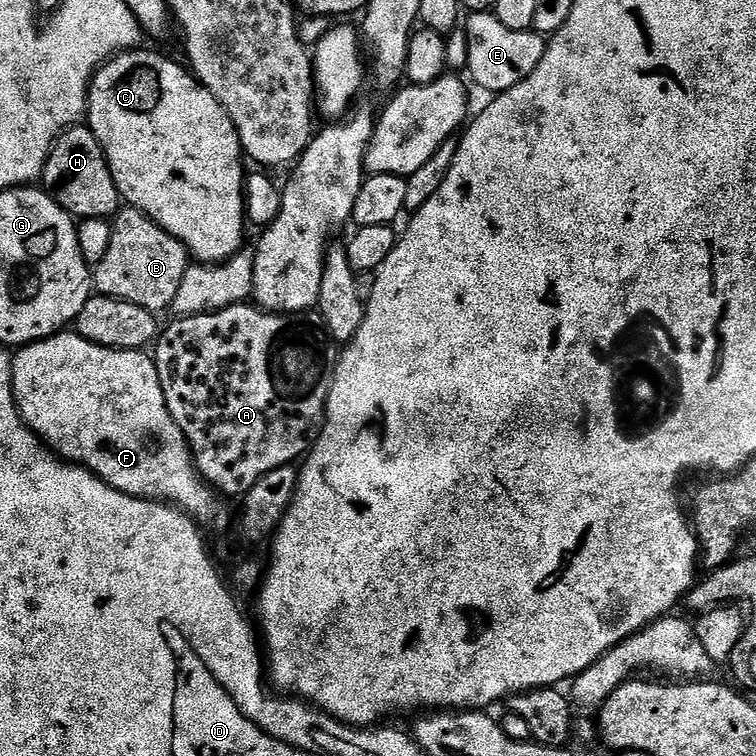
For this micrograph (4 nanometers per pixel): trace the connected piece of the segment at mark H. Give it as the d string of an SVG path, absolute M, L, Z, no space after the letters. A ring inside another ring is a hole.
M77 126L65 128L50 150L44 167L42 184L77 221L86 219L108 220L115 217L122 207L120 191L110 174L110 166L98 138L94 138L91 128Z

